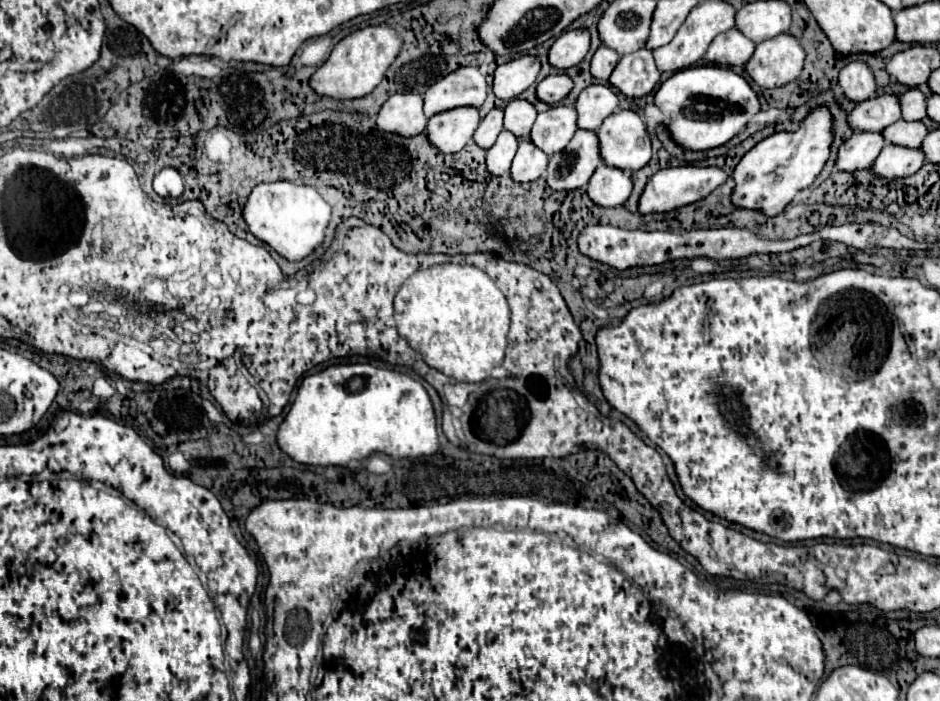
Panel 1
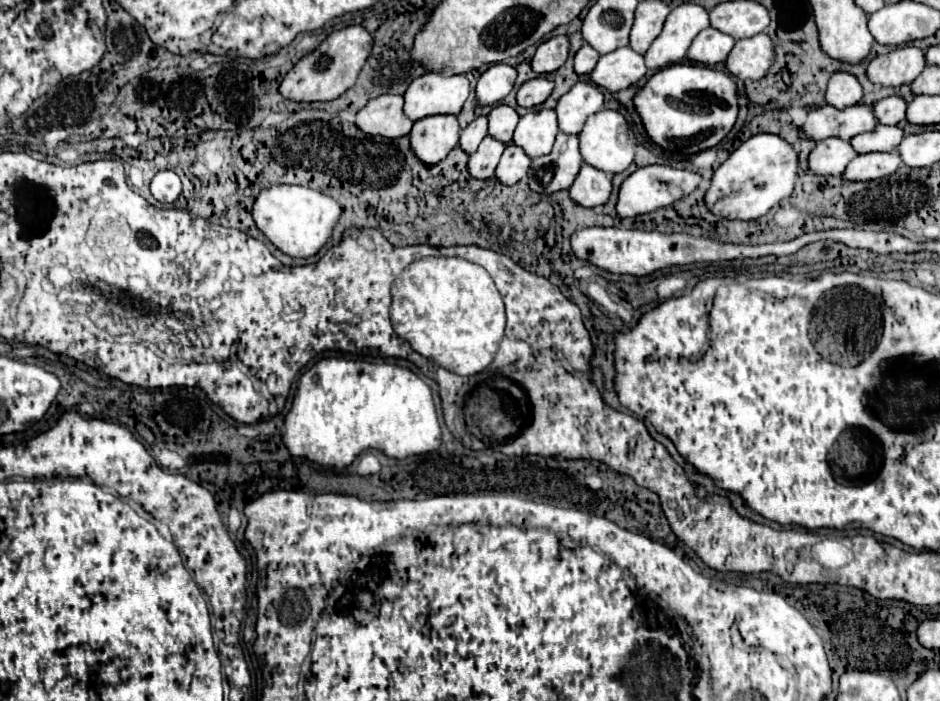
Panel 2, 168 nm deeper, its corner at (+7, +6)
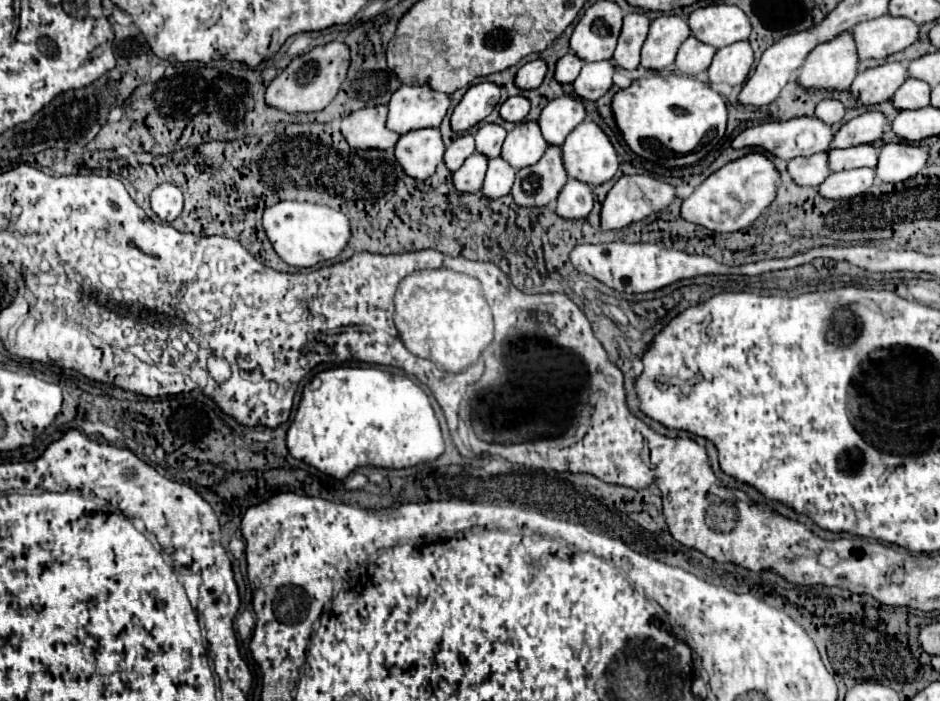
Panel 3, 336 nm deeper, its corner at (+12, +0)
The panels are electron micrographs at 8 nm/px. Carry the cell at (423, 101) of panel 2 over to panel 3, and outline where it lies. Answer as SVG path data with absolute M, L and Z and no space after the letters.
M401 86L391 96L387 128L395 130L397 134L407 134L407 132L419 130L419 128L439 128L449 106L451 106L451 94L435 92L429 86Z

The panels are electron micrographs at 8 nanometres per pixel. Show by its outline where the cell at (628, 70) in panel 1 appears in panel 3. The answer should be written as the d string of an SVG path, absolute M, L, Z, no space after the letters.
M613 58L601 62L585 62L581 74L573 82L575 92L583 100L599 100L613 86L615 68L617 64L613 62Z

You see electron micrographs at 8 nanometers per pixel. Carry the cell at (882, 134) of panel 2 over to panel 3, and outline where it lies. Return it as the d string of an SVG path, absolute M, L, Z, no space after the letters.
M859 144L851 148L835 148L835 150L829 150L829 160L831 160L833 172L861 168L861 166L875 168L879 160L879 146Z

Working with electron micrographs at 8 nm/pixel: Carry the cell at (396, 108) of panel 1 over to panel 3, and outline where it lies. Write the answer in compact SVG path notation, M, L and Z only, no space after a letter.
M369 106L351 112L341 122L341 134L351 148L395 148L399 134L385 126L387 106Z

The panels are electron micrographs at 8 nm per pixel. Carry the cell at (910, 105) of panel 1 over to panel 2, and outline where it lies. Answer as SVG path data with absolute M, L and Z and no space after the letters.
M888 96L874 104L876 122L896 126L906 118L906 102L900 96Z

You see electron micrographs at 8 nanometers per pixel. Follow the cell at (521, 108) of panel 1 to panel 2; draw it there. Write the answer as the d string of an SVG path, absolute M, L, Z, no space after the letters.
M500 104L500 106L494 106L492 112L488 114L488 134L492 138L496 138L498 142L502 144L508 144L512 140L512 132L518 124L518 114L514 108L506 106L506 104Z

